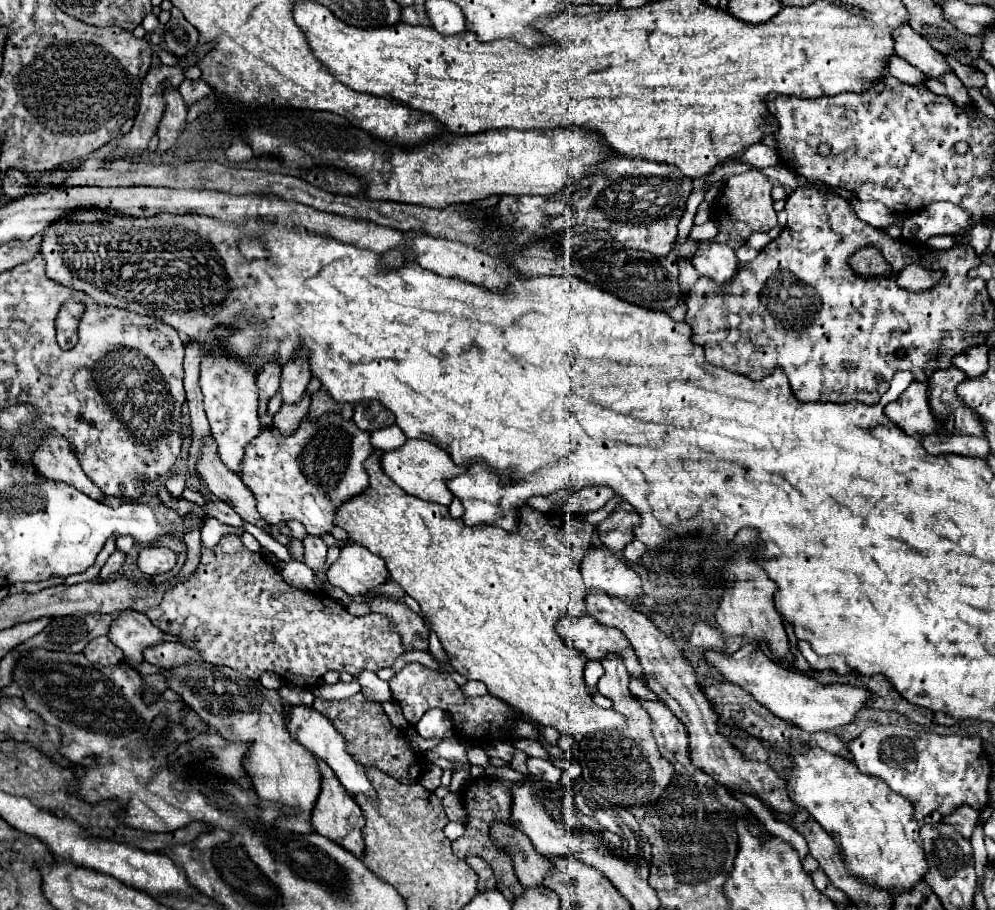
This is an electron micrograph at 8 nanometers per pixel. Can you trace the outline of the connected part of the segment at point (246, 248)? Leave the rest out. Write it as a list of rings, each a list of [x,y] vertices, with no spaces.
[[[242,240],[242,244],[238,244],[242,256],[246,256],[246,260],[258,260],[262,256],[270,256],[266,252],[266,248],[262,248],[262,244],[258,244],[258,240]]]

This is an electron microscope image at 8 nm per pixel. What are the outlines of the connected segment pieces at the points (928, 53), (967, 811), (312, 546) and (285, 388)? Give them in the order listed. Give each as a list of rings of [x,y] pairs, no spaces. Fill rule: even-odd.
[[[900,24],[892,32],[892,40],[894,52],[918,70],[922,70],[926,76],[942,76],[944,72],[952,70],[944,56],[934,50],[922,36],[918,36],[908,24]]]
[[[958,806],[954,812],[950,812],[950,816],[942,816],[942,822],[944,824],[952,824],[962,836],[970,838],[972,836],[972,830],[976,826],[976,818],[978,818],[978,810],[970,808],[970,806]]]
[[[304,536],[302,538],[302,544],[304,544],[304,556],[306,556],[306,564],[314,570],[314,572],[320,572],[320,574],[326,574],[328,566],[324,564],[326,560],[326,552],[328,552],[328,546],[322,542],[322,538],[318,536]]]
[[[300,356],[298,360],[290,360],[286,368],[282,368],[282,380],[280,380],[280,392],[284,402],[298,402],[310,382],[310,364],[306,364],[306,356]]]

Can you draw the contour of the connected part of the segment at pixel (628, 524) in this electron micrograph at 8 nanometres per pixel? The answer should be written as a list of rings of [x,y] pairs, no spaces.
[[[620,502],[620,506],[602,524],[604,544],[618,554],[622,554],[624,546],[634,540],[634,526],[638,524],[638,514],[634,512],[634,508],[630,510],[622,510],[622,508],[630,508],[630,504]]]

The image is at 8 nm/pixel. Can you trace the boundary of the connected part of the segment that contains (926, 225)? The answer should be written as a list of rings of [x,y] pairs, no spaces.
[[[936,202],[904,220],[902,238],[926,242],[934,236],[954,236],[970,224],[970,214],[950,202]]]

